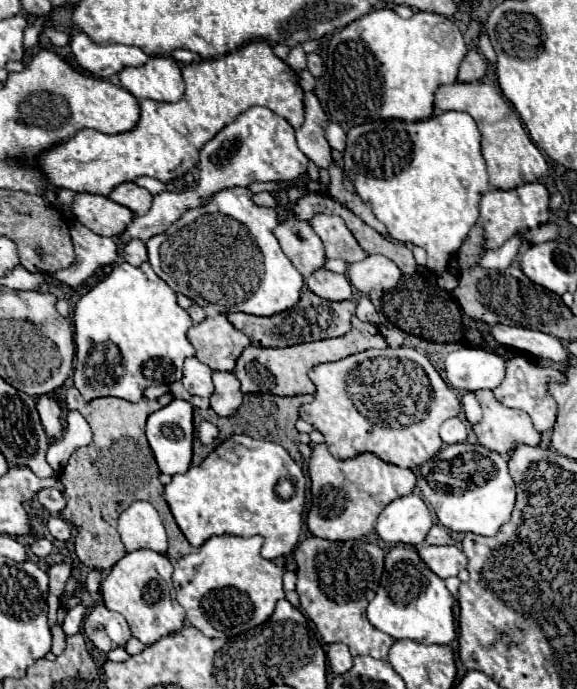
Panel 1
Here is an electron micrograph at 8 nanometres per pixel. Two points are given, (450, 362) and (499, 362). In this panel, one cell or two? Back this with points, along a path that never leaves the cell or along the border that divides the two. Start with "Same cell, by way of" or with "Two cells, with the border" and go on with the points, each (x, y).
Same cell, by way of (475, 365)

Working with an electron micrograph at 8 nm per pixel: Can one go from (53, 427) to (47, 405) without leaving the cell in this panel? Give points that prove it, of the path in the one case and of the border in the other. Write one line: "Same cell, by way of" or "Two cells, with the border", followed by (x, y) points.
Same cell, by way of (49, 416)

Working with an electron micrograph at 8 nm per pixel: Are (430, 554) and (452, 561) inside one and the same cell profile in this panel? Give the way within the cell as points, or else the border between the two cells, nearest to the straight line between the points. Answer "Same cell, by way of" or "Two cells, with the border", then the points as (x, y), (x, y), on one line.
Same cell, by way of (441, 554)

